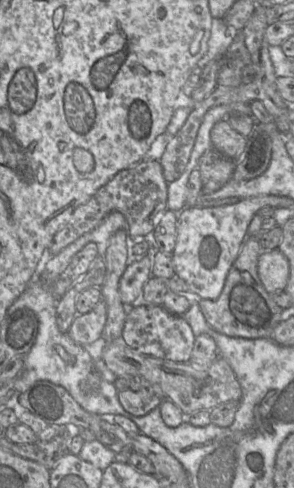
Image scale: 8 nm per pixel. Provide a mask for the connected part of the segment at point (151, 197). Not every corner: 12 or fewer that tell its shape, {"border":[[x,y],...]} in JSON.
{"border":[[160,161],[116,173],[78,206],[48,248],[58,254],[111,212],[130,238],[152,234],[167,209]]}

